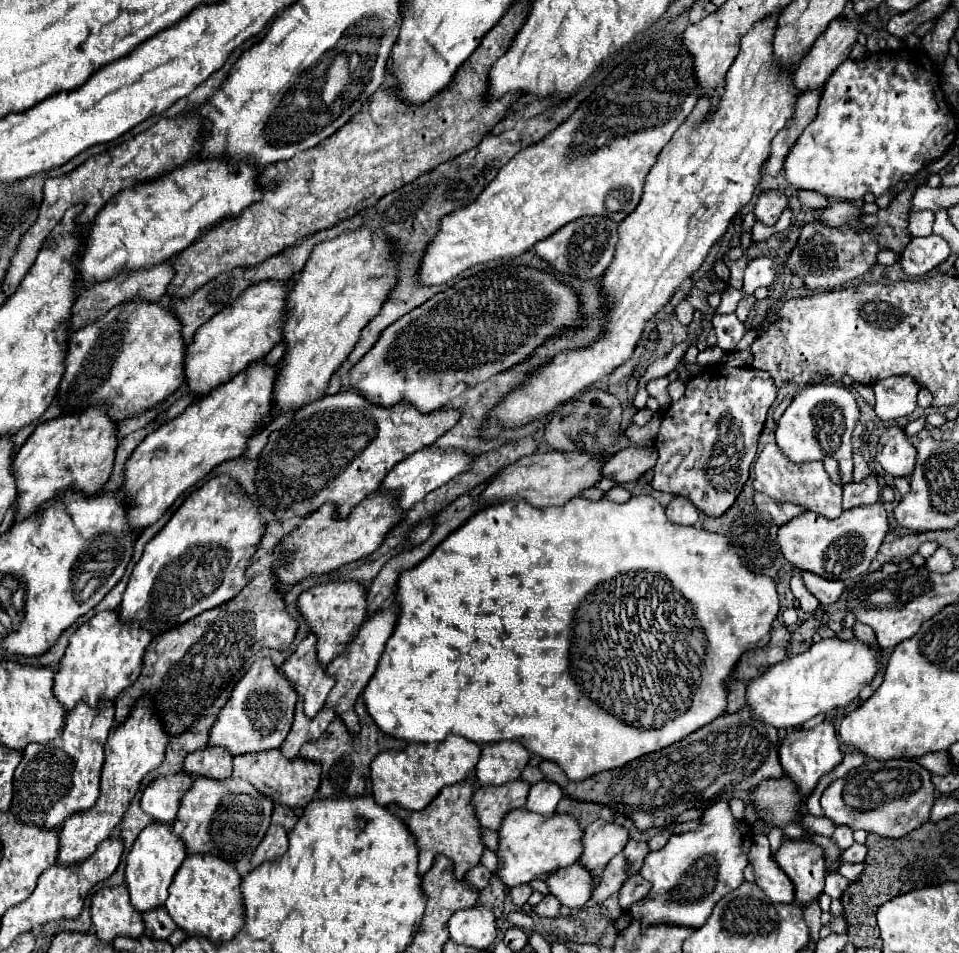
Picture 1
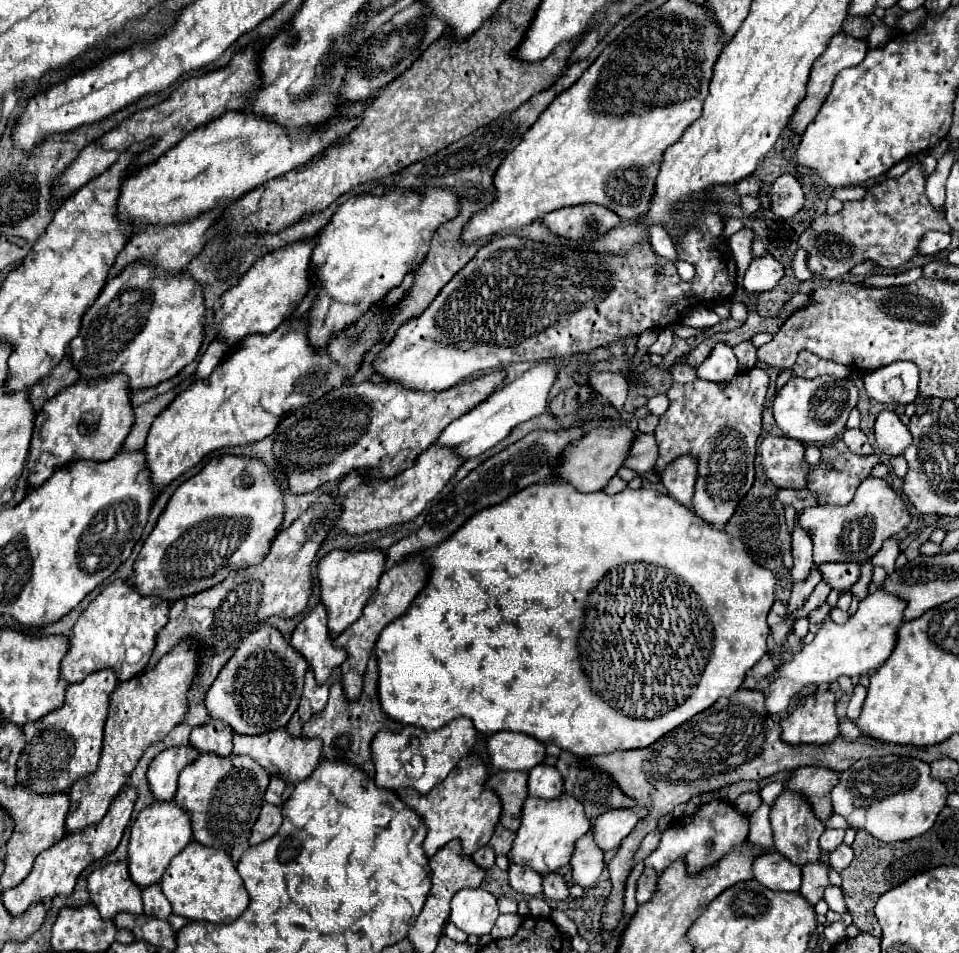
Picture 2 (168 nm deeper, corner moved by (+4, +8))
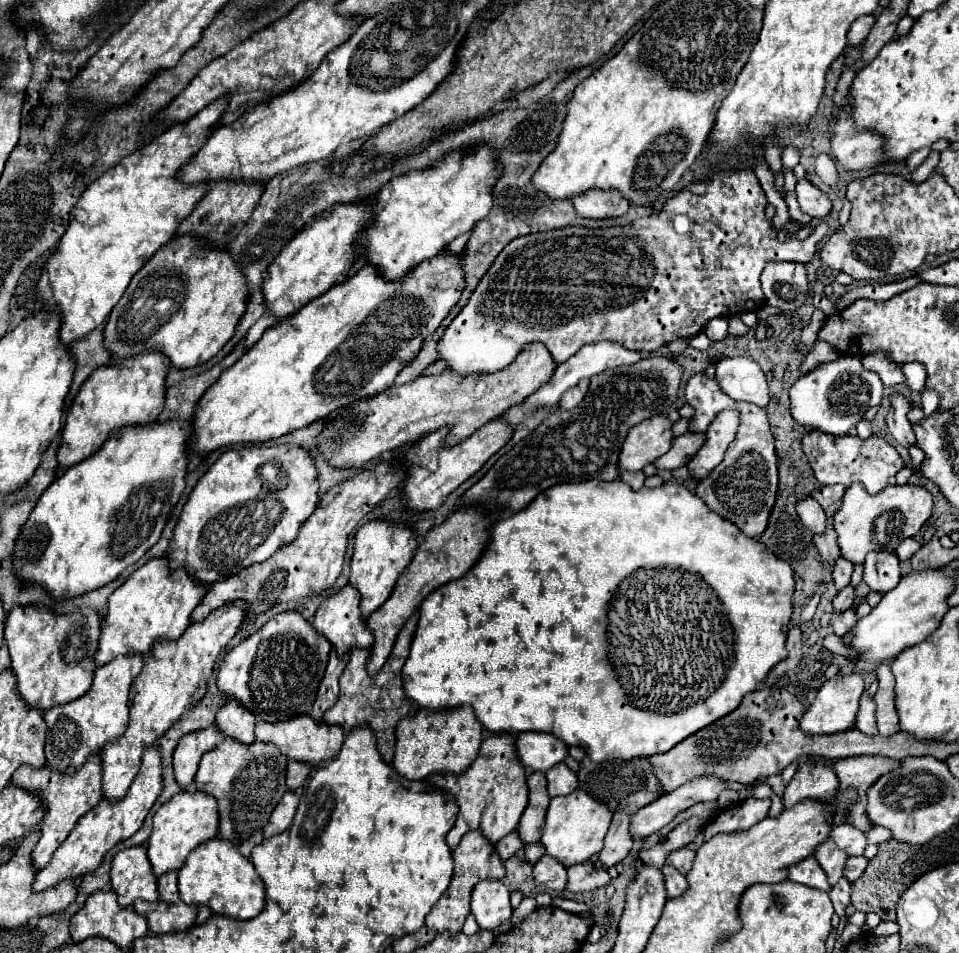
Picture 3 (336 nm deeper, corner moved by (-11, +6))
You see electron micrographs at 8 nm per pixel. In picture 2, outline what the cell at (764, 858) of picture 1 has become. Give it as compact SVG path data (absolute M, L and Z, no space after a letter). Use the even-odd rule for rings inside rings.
M770 852L766 856L760 856L760 860L754 862L752 870L754 878L760 884L768 886L770 890L784 890L784 892L800 890L802 884L800 866L792 864L780 852Z

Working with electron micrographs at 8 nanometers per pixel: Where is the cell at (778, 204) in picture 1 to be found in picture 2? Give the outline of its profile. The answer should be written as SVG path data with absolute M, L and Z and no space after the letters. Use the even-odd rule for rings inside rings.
M782 174L774 182L768 198L770 198L772 210L778 214L780 214L780 210L784 210L786 218L792 218L794 214L798 214L806 202L804 188L794 174Z

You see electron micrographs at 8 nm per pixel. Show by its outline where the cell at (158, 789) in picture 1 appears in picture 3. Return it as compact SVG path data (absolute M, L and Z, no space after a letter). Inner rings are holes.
M215 726L207 730L199 730L195 734L187 734L179 740L175 752L173 752L173 770L175 770L175 780L183 790L189 790L193 784L193 778L199 768L199 760L205 752L217 748L223 740L223 734L215 730Z

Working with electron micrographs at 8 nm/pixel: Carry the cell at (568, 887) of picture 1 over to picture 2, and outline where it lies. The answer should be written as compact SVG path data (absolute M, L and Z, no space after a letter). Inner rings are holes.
M592 830L576 842L576 850L572 854L570 864L572 864L572 874L574 874L576 884L580 884L584 888L590 888L596 884L598 876L604 870L604 852L600 852L600 848L596 848Z

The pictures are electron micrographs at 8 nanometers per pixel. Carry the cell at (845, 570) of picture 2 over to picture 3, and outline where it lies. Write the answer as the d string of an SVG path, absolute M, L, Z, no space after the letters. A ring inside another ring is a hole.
M875 552L867 554L867 560L863 562L863 582L877 592L889 592L897 582L901 580L899 560L895 554L887 552Z

